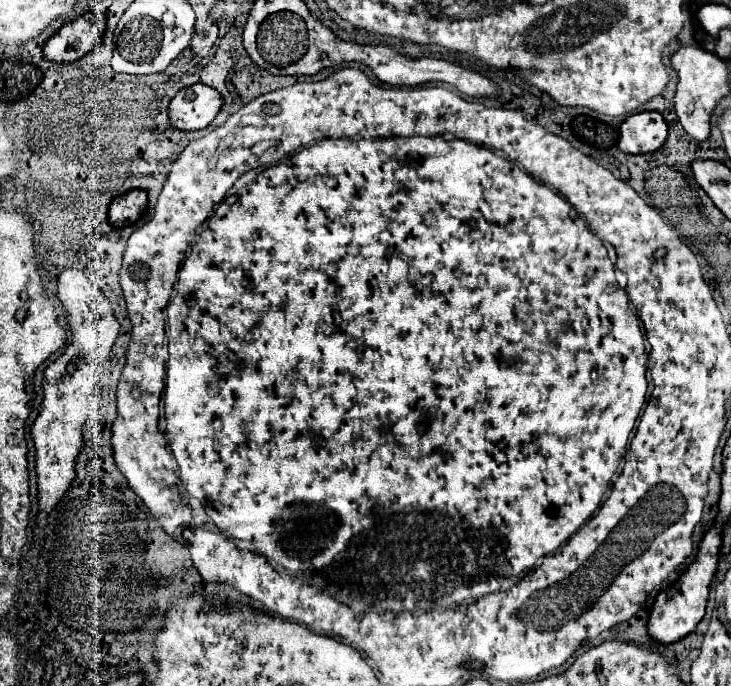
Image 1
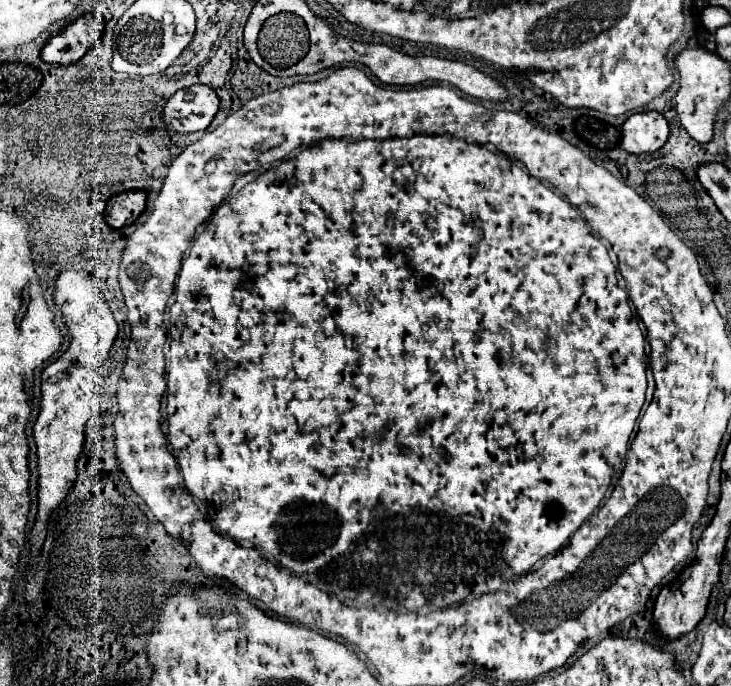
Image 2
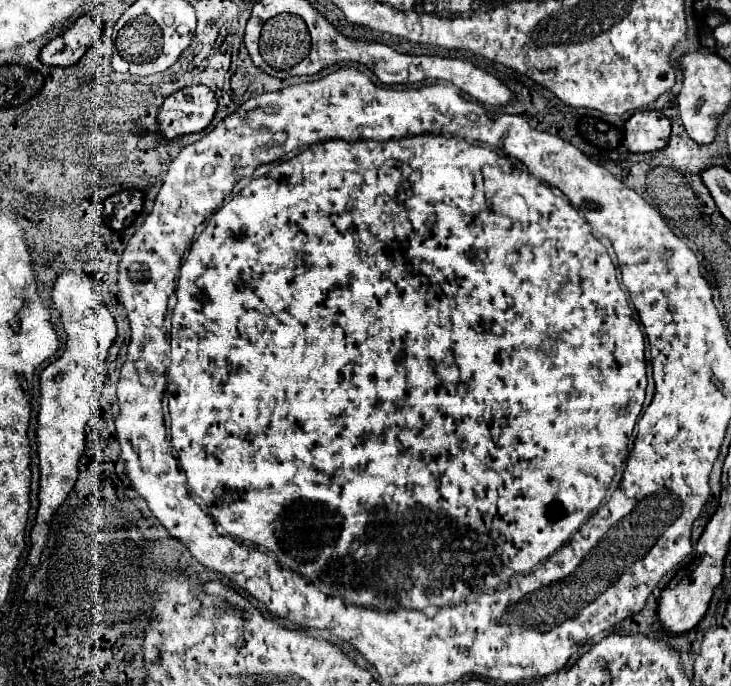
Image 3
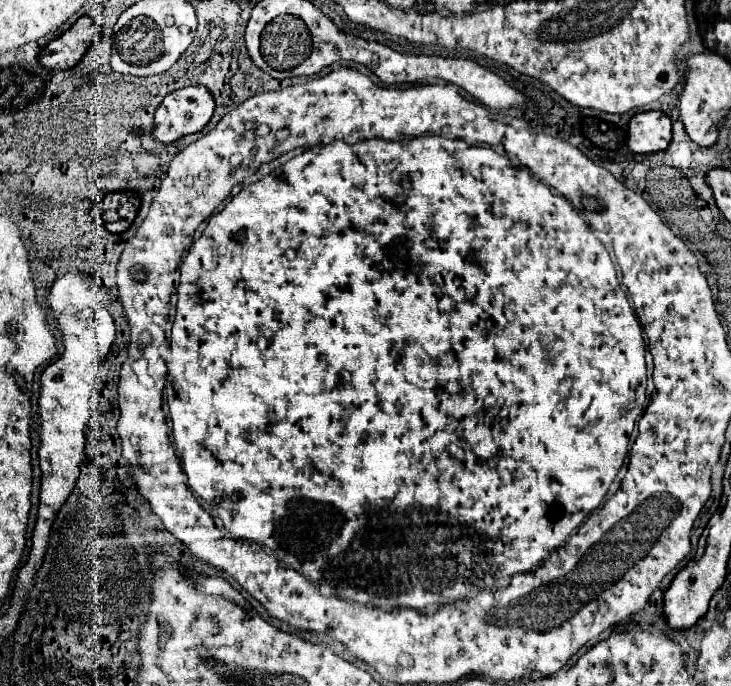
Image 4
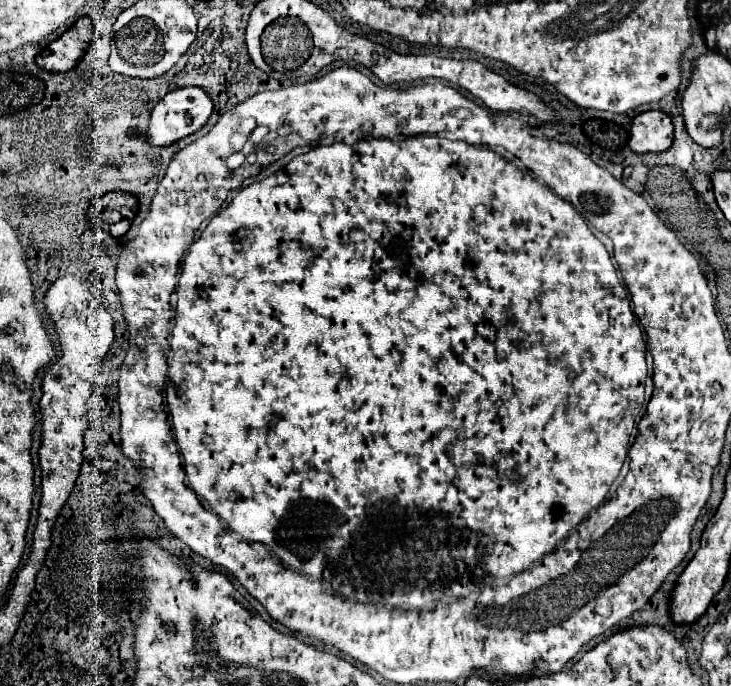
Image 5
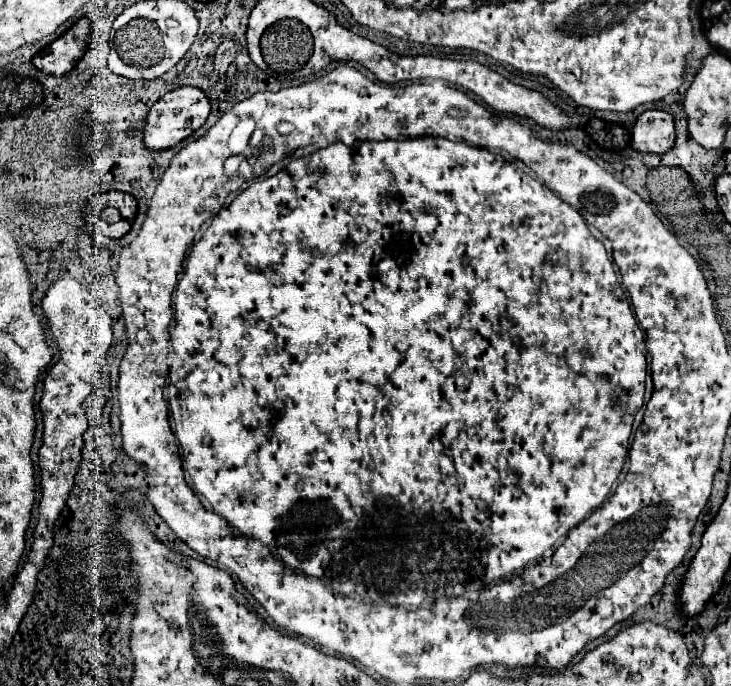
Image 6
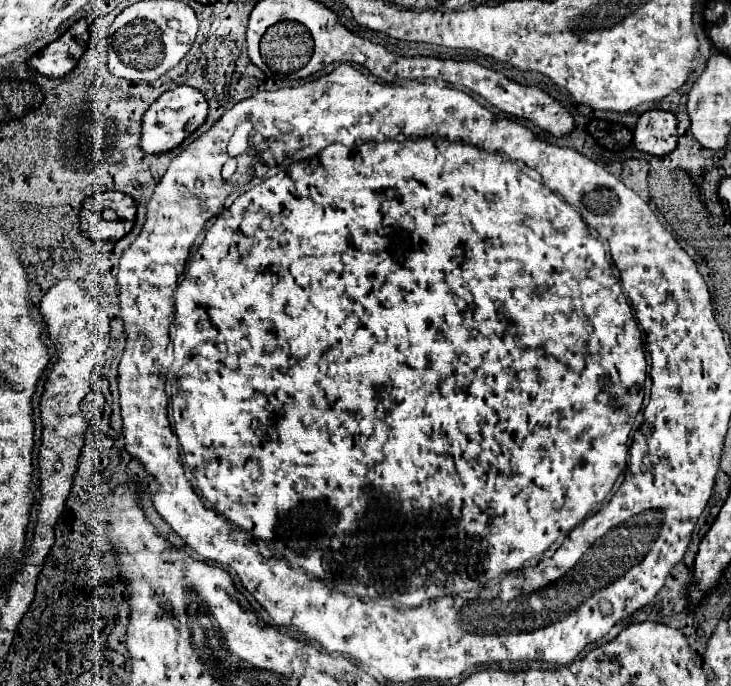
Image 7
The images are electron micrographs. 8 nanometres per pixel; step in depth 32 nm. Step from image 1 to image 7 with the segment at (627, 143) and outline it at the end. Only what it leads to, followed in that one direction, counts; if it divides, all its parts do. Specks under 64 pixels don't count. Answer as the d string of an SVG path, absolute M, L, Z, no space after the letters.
M648 110L638 118L634 148L646 154L664 156L676 148L676 118L664 110Z

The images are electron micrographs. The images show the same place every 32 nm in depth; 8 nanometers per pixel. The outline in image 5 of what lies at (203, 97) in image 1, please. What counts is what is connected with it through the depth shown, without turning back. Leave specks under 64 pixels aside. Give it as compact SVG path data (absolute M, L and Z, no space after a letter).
M188 86L188 88L178 88L174 92L168 92L152 110L152 120L150 120L150 128L148 128L150 144L170 146L176 140L180 140L188 134L194 134L208 122L212 110L214 110L212 98L206 92L202 92L202 88Z

